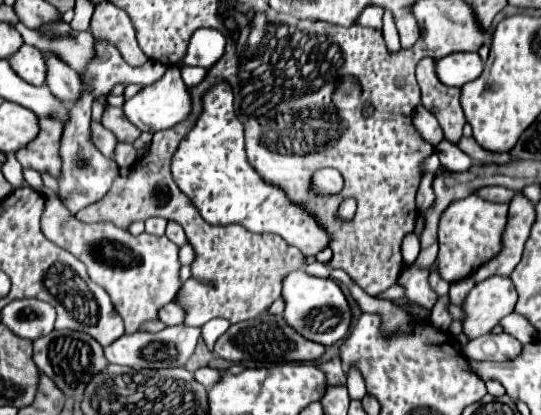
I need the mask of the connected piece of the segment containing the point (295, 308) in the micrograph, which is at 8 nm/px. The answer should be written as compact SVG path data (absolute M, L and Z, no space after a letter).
M304 269L290 271L282 279L282 299L286 303L284 307L286 323L302 337L320 343L324 347L342 341L346 337L350 327L350 307L348 301L344 299L344 293L332 279L312 277Z

